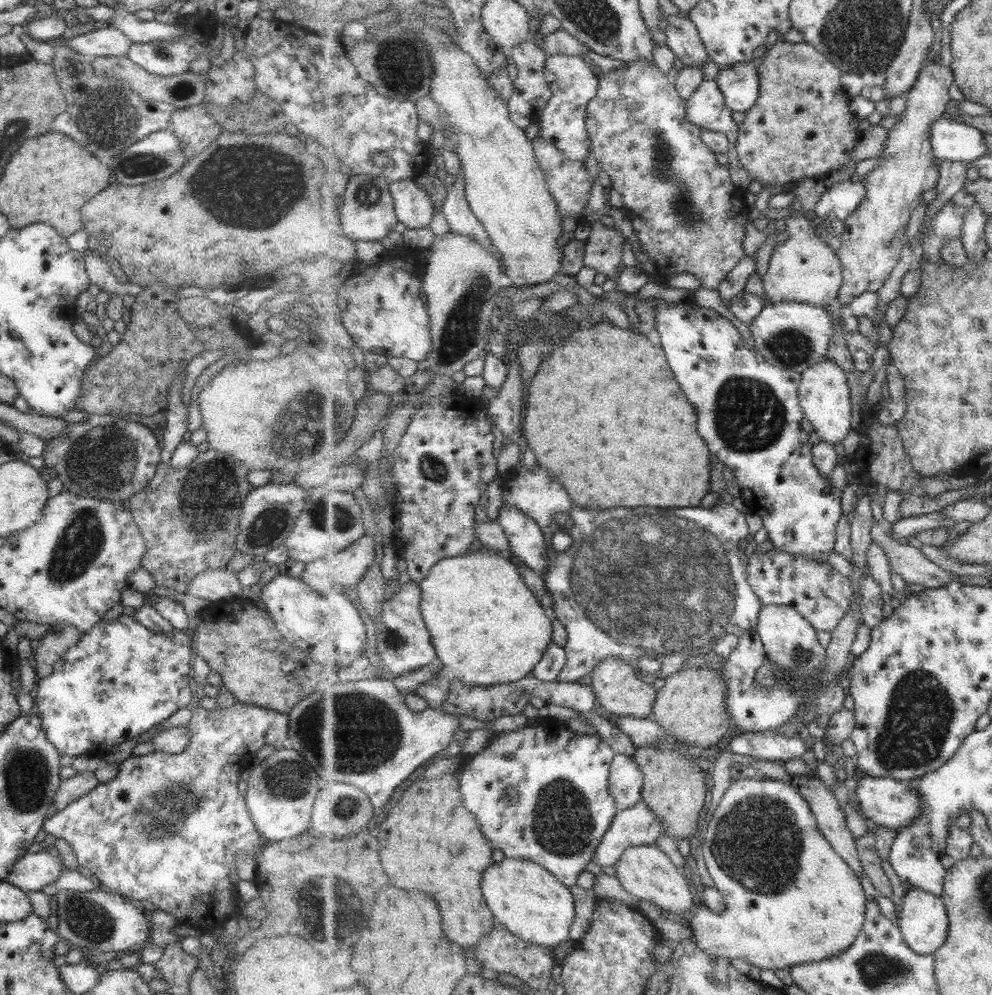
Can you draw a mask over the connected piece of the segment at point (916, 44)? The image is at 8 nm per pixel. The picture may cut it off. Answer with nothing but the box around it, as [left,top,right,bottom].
[882,2,938,96]

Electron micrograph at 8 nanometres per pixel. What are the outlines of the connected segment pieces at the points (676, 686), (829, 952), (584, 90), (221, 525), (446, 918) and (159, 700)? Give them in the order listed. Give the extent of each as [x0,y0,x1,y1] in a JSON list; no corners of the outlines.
[[655,667,732,749],[686,776,868,972],[537,55,599,162],[125,448,252,593],[376,772,497,949],[34,615,194,759]]

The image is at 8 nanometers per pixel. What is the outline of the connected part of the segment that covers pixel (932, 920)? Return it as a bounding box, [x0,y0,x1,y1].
[898,888,950,955]

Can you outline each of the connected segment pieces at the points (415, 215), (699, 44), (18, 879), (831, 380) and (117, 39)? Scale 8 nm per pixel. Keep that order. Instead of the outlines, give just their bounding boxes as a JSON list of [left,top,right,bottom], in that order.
[[389,180,436,229],[665,12,710,66],[5,851,64,893],[798,359,854,444],[64,28,131,58]]

